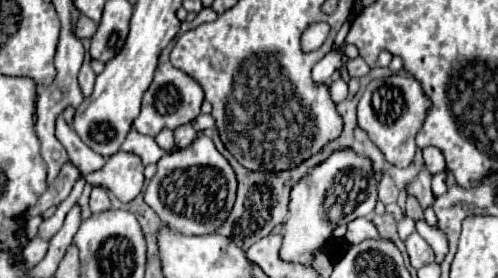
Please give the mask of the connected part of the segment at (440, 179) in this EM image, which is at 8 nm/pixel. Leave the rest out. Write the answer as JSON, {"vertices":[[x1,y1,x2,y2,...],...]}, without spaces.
{"vertices":[[442,170,432,178,432,190,436,196,442,196,446,192,446,176,448,176,448,172]]}

